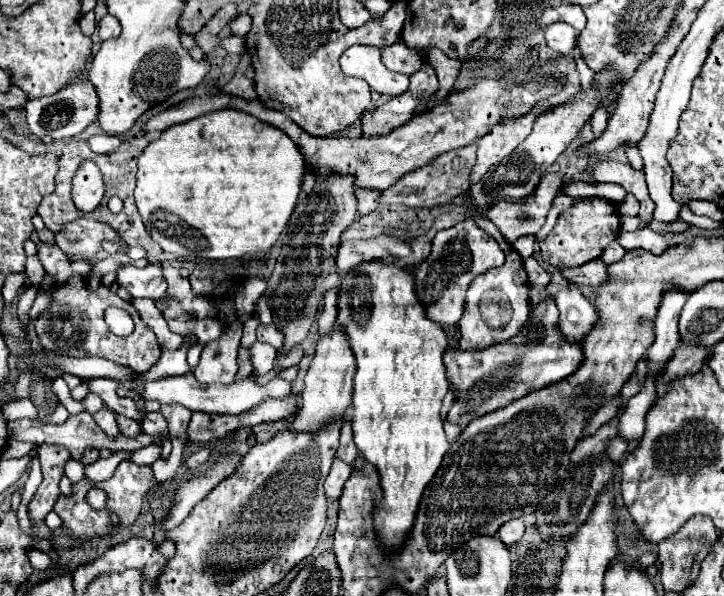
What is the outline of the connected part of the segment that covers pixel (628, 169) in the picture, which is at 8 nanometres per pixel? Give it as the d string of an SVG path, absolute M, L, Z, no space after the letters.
M596 158L592 162L592 176L596 182L616 182L638 198L638 202L642 206L640 228L646 228L652 222L654 202L650 200L642 172L636 172L629 163L614 162L614 160L604 160L604 158L598 160Z

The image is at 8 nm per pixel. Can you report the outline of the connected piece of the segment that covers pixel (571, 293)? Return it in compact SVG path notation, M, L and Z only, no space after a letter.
M564 288L556 294L556 306L560 310L558 330L568 340L582 340L596 324L596 310L578 288Z

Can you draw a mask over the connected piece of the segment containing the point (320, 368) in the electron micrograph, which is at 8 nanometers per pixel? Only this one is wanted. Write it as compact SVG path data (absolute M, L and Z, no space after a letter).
M334 322L334 328L320 336L316 354L312 358L312 364L306 372L306 386L302 392L302 406L296 412L296 418L290 428L296 432L308 432L318 430L326 426L326 420L332 420L334 416L344 414L352 406L352 392L354 392L354 352L350 348L350 340L346 340L346 334L342 332L342 326Z

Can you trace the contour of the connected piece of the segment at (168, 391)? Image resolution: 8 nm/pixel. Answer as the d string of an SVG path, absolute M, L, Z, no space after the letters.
M191 347L189 351L189 365L191 371L182 376L170 376L166 380L156 380L156 382L146 382L142 386L142 390L138 386L132 386L132 390L136 394L140 394L144 400L158 400L160 404L172 404L178 402L182 406L186 406L192 412L208 412L208 414L242 414L246 410L250 410L252 406L264 402L268 396L270 398L286 398L292 390L292 384L274 376L266 386L258 386L254 380L246 378L242 382L232 382L228 386L224 384L200 384L198 380L194 380L194 369L198 365L203 347Z

